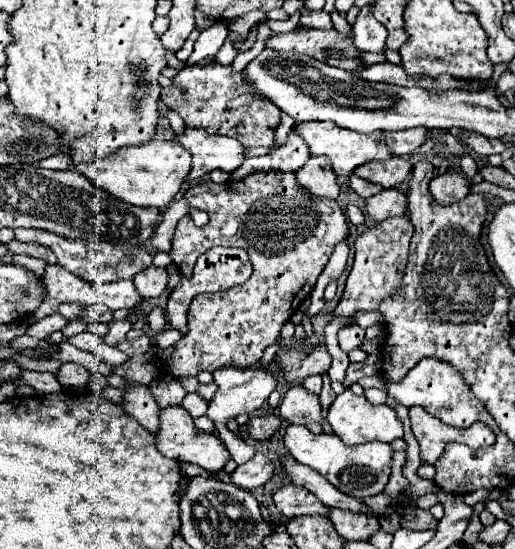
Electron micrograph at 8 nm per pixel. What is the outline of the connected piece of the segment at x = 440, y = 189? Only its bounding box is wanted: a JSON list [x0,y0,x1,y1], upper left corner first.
[430,175,470,205]

